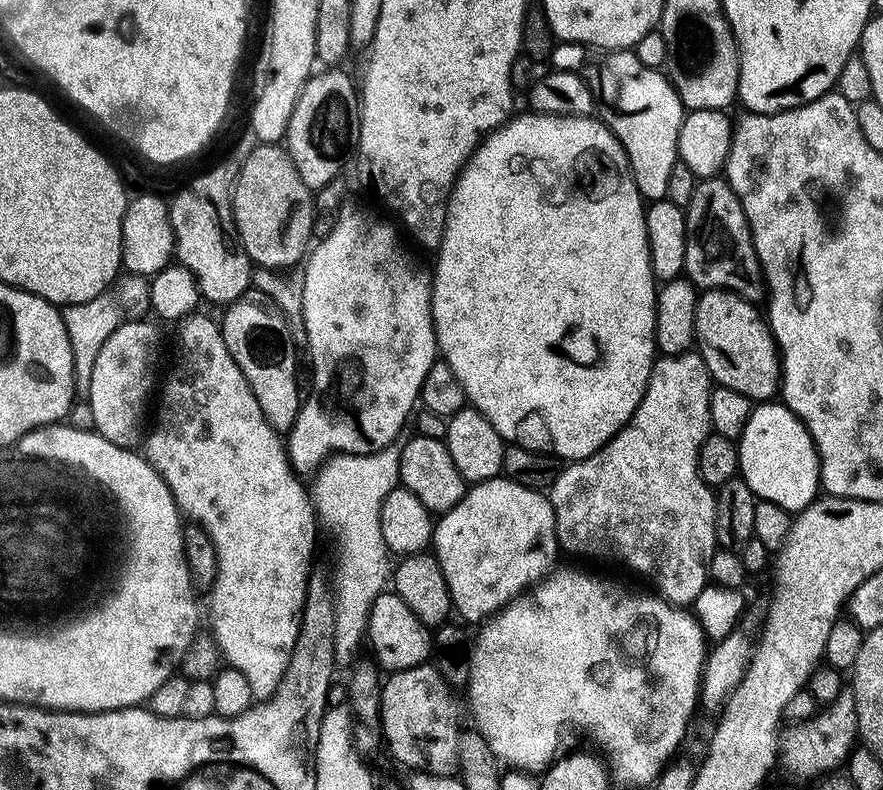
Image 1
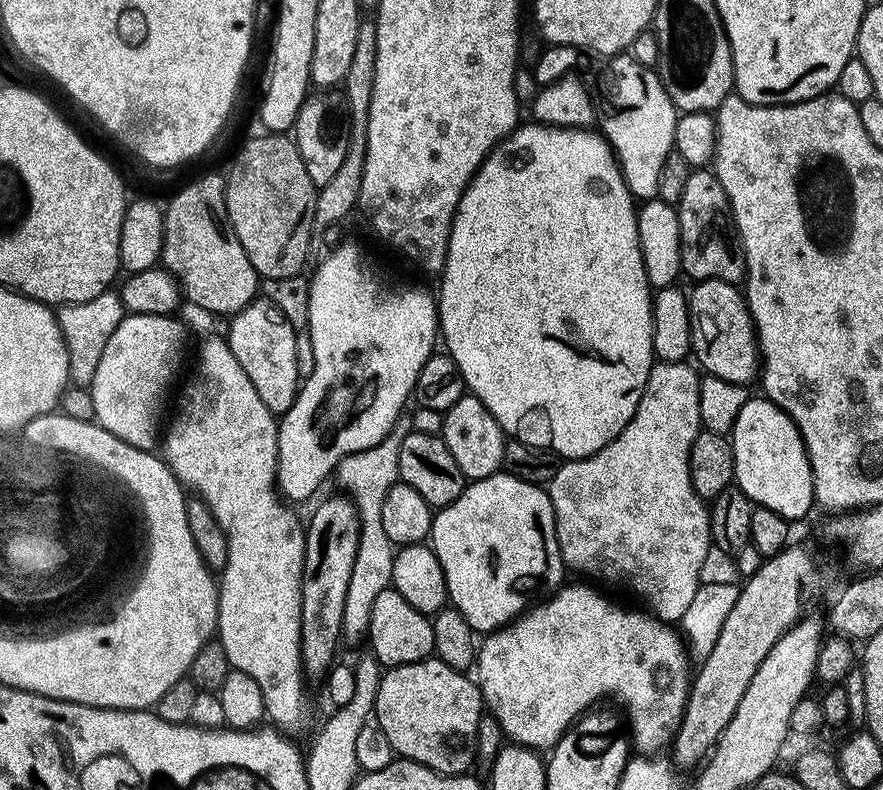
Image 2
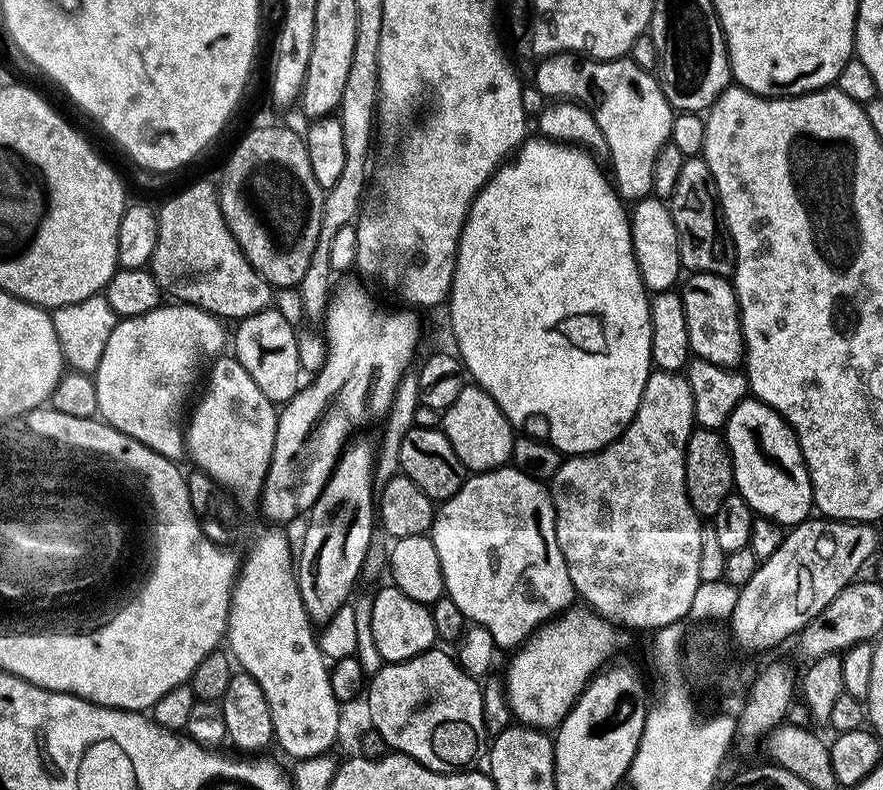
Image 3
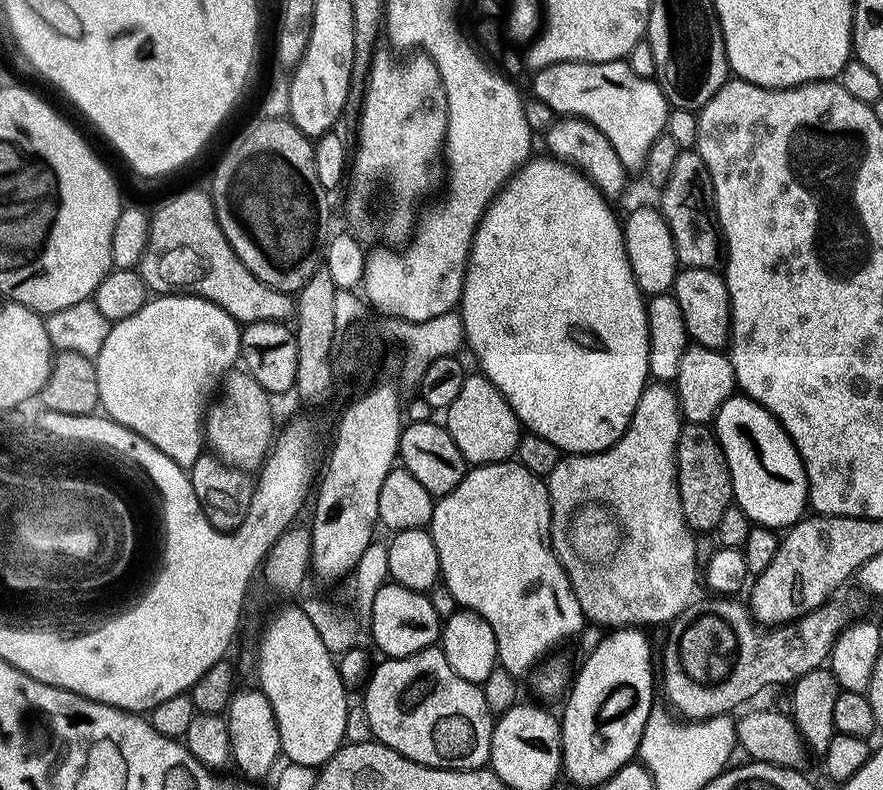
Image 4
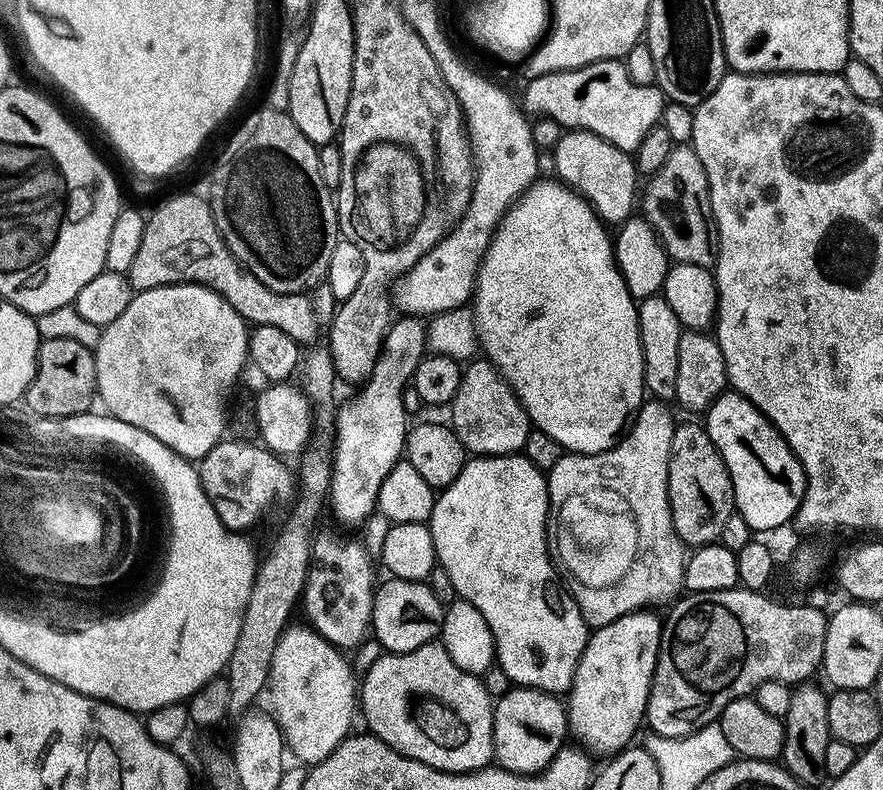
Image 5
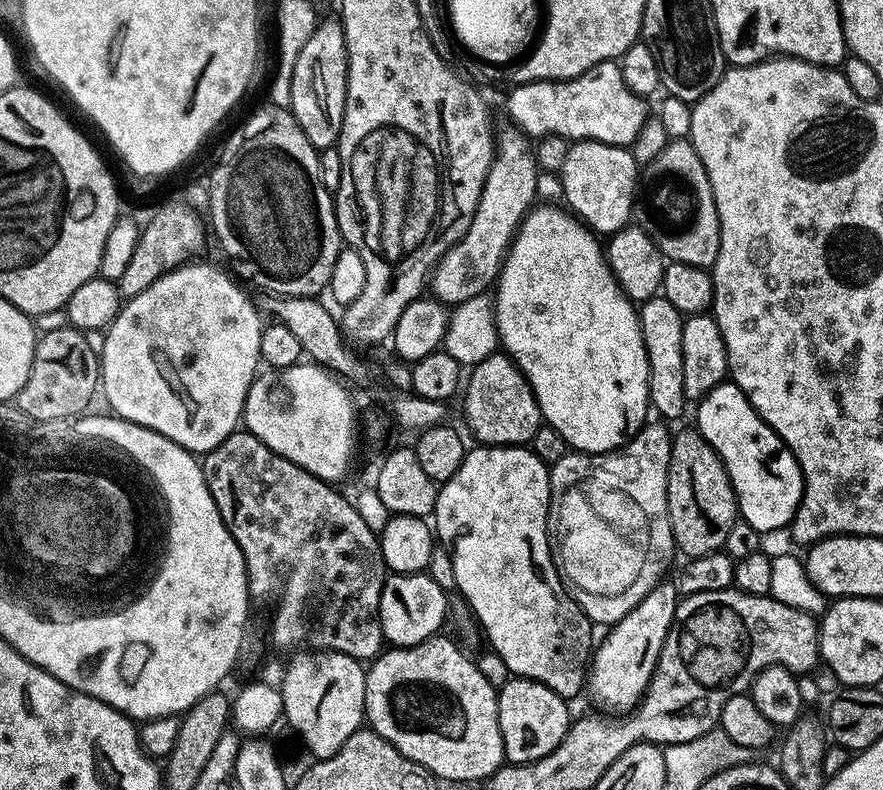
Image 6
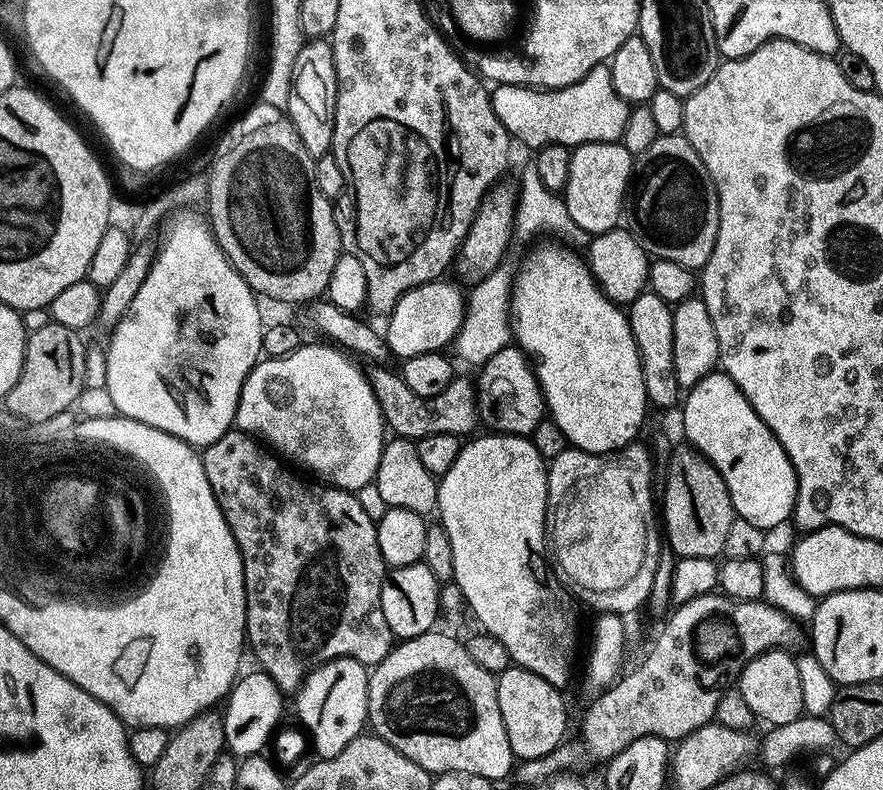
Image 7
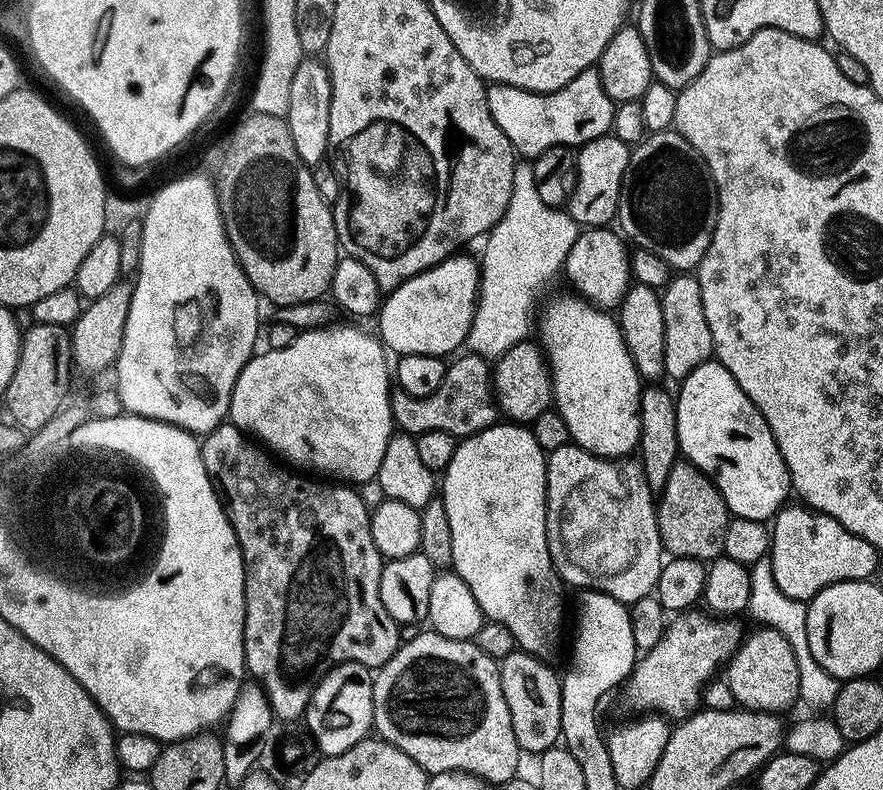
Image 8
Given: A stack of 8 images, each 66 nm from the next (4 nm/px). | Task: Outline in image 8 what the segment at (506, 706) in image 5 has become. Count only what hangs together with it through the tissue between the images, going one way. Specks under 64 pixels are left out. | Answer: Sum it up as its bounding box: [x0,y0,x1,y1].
[499,651,562,754]

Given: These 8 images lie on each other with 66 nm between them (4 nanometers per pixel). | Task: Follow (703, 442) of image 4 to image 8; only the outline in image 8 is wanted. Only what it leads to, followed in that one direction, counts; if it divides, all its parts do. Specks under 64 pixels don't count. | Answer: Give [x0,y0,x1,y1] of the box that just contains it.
[656,459,730,562]

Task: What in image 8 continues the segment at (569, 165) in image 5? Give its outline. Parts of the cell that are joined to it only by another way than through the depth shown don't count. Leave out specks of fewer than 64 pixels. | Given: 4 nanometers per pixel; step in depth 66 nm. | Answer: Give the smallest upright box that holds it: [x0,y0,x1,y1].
[566,134,630,228]

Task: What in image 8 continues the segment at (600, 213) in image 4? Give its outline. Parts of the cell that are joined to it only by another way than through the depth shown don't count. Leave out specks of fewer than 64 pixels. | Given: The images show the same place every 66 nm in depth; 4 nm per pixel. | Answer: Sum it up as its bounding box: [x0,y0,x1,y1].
[538,294,640,458]

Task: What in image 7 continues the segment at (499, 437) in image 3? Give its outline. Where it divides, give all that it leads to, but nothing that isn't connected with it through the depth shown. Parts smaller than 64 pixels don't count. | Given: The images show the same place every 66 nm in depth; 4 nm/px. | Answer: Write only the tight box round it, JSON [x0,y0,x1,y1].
[475,346,546,437]

